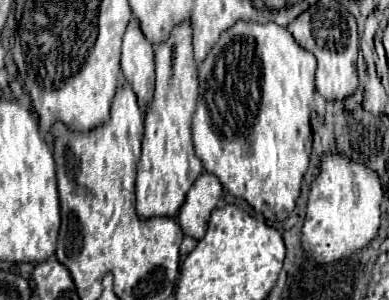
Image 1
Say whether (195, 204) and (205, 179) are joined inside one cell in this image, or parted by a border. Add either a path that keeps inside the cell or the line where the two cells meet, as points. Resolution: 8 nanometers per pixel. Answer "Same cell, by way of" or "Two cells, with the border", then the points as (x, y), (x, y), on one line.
Same cell, by way of (193, 202)

